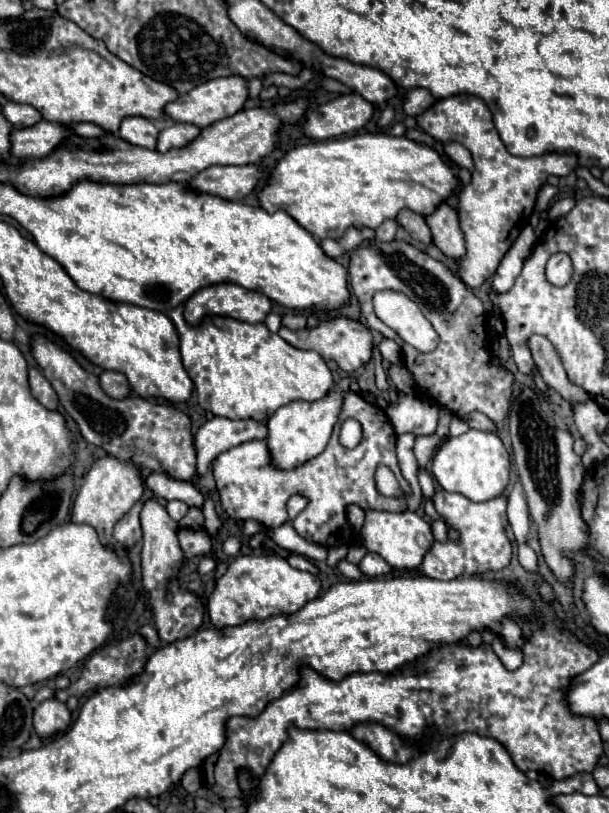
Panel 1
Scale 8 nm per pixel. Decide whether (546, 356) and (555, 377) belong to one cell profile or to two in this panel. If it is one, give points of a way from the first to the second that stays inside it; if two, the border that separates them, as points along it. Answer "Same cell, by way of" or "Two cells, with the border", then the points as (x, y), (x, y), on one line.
Same cell, by way of (557, 369)

